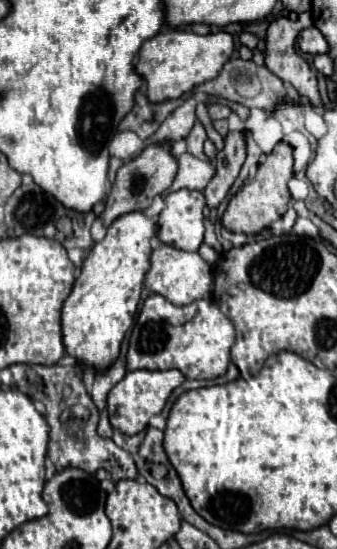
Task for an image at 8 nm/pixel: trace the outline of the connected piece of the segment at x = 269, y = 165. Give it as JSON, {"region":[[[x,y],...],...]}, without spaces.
{"region":[[[277,143],[275,149],[263,157],[259,163],[259,169],[251,183],[241,187],[241,191],[229,201],[229,207],[225,211],[225,217],[221,217],[221,223],[233,231],[233,233],[257,233],[265,227],[269,227],[273,221],[277,221],[289,205],[291,193],[287,189],[287,181],[293,177],[293,149],[287,143]]]}

